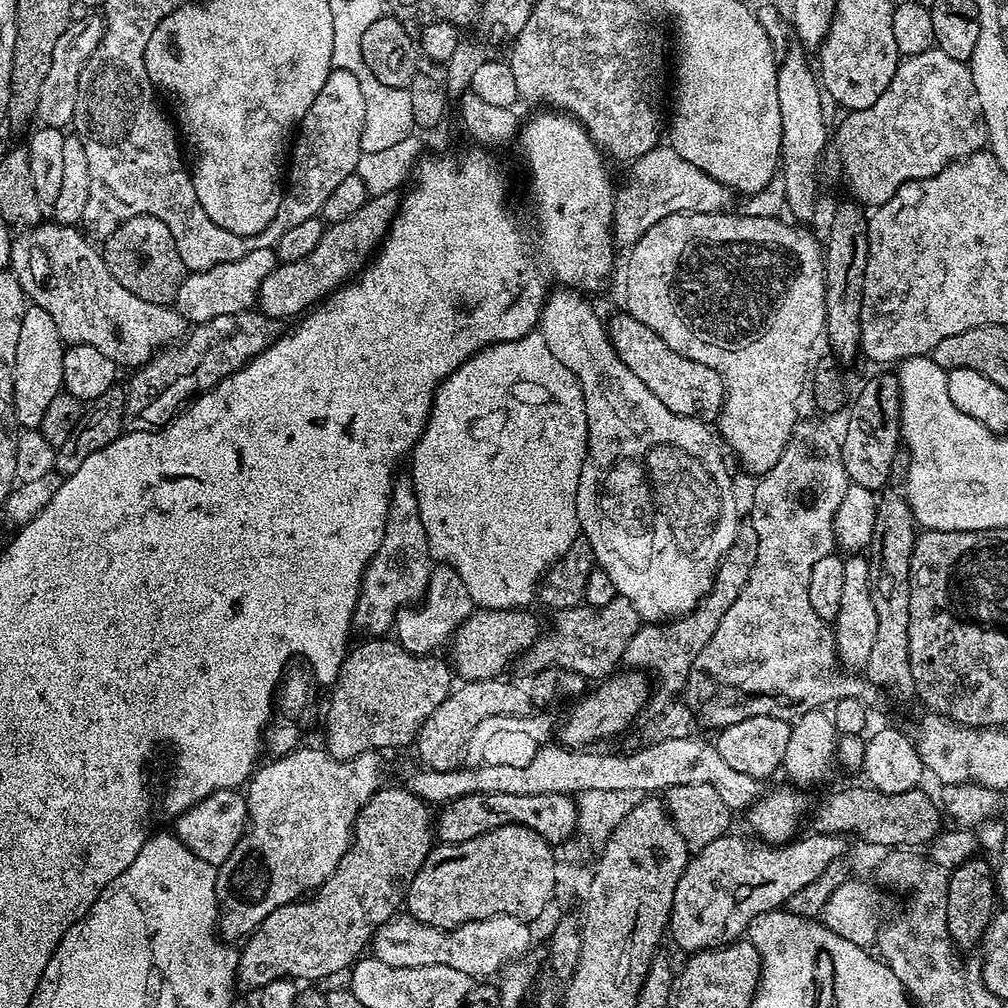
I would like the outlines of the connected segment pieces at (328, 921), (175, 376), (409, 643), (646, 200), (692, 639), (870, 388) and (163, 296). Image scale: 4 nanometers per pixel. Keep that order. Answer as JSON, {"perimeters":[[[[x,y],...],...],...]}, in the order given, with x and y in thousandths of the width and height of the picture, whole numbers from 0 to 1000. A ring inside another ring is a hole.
{"perimeters":[[[[404,781],[375,783],[363,800],[357,802],[349,822],[349,836],[324,875],[305,891],[269,905],[241,934],[242,941],[237,941],[234,958],[237,975],[257,982],[273,972],[321,972],[324,968],[335,967],[340,960],[348,961],[366,939],[373,922],[398,904],[405,877],[430,843],[431,810],[425,807],[425,802],[426,799]]],[[[247,308],[236,312],[220,312],[220,315],[208,315],[203,321],[188,324],[182,336],[160,345],[150,357],[145,358],[141,364],[128,372],[131,374],[127,377],[127,394],[123,397],[123,409],[121,408],[122,424],[129,429],[149,429],[162,425],[176,412],[175,400],[182,395],[183,389],[188,388],[189,385],[209,387],[225,373],[231,373],[236,366],[278,336],[280,332],[278,323],[280,323],[278,317],[270,317],[257,308]],[[151,389],[159,389],[155,397],[151,397]]],[[[434,559],[425,574],[425,586],[419,598],[413,602],[402,603],[393,611],[391,634],[407,648],[432,648],[432,643],[440,638],[443,640],[451,632],[453,623],[469,605],[468,594],[456,570],[445,560]]],[[[666,145],[646,147],[634,155],[626,167],[623,180],[609,190],[607,232],[612,243],[630,242],[645,224],[670,210],[713,210],[723,205],[723,188],[677,157]]],[[[744,518],[735,519],[734,525],[730,528],[730,533],[728,534],[728,538],[724,542],[724,546],[718,552],[718,555],[714,557],[714,565],[710,573],[710,578],[705,587],[702,588],[701,591],[698,592],[694,597],[694,602],[689,603],[688,607],[683,607],[680,611],[672,611],[670,615],[666,617],[643,617],[640,618],[634,625],[629,629],[629,633],[625,633],[625,637],[621,641],[621,645],[619,646],[619,654],[618,658],[622,660],[624,664],[627,665],[644,665],[643,663],[648,663],[649,666],[655,669],[655,675],[660,679],[661,682],[664,683],[665,686],[671,687],[680,682],[683,677],[683,669],[687,665],[687,658],[688,657],[688,653],[692,653],[692,649],[696,645],[696,641],[700,641],[700,637],[704,637],[704,633],[708,629],[708,625],[712,625],[712,617],[716,617],[716,609],[720,609],[720,605],[724,605],[724,601],[726,598],[732,593],[732,589],[734,586],[740,581],[740,577],[744,573],[744,569],[748,565],[748,562],[752,558],[752,538],[754,535],[752,534],[752,526],[748,524],[748,522]]],[[[888,372],[869,373],[858,379],[857,386],[850,391],[849,398],[847,397],[848,393],[839,409],[841,422],[836,422],[835,425],[835,458],[839,462],[839,470],[844,479],[857,482],[859,486],[869,490],[884,474],[889,447],[894,447],[895,444],[893,381]]],[[[131,214],[122,218],[102,239],[101,253],[109,272],[117,276],[129,292],[150,302],[170,303],[185,273],[175,238],[165,220],[155,214]]]]}

